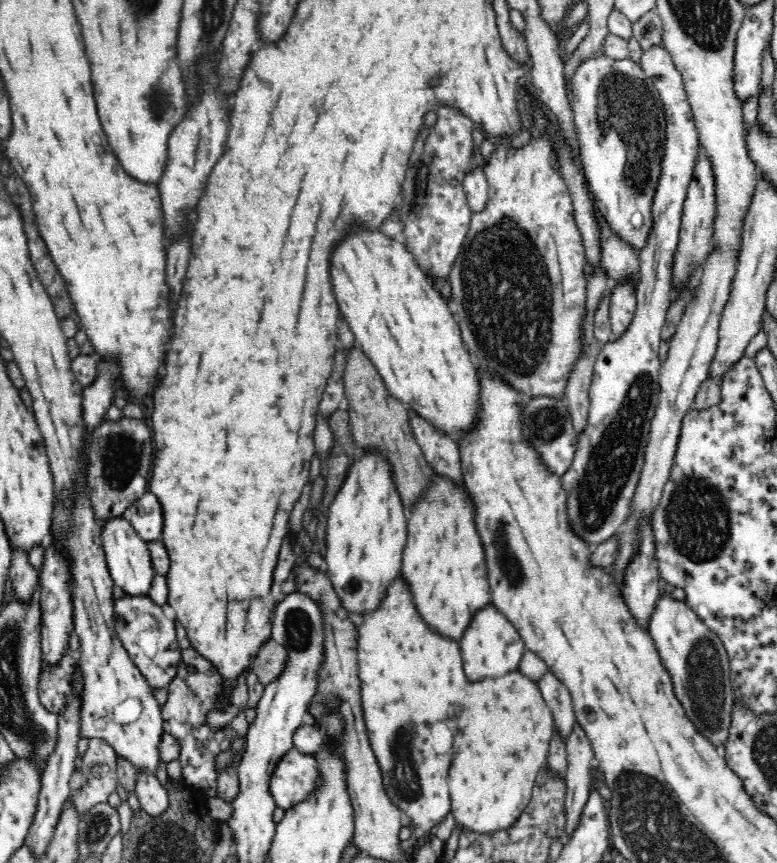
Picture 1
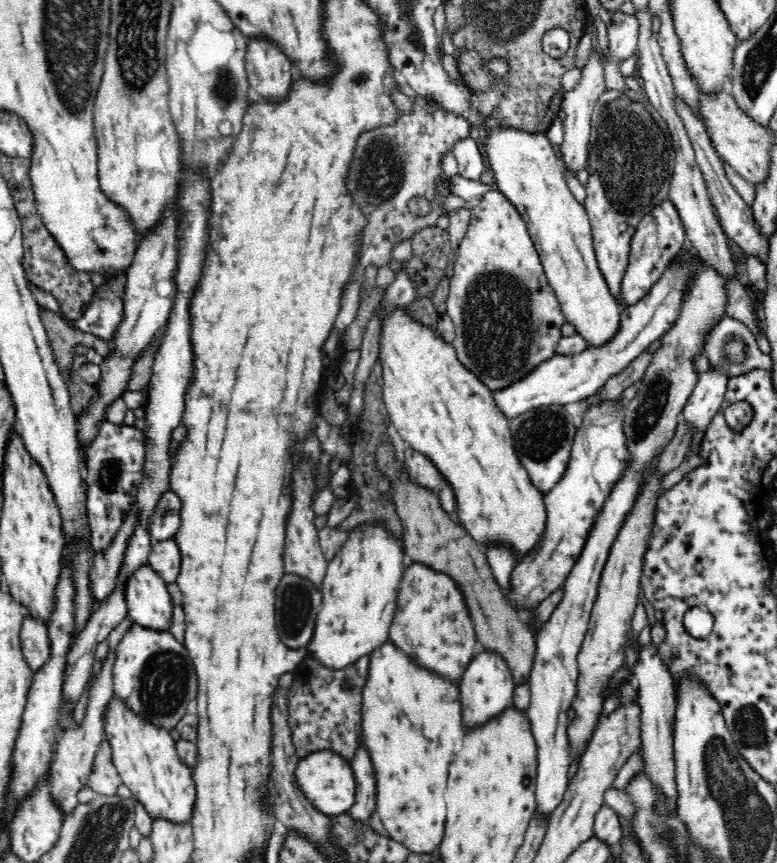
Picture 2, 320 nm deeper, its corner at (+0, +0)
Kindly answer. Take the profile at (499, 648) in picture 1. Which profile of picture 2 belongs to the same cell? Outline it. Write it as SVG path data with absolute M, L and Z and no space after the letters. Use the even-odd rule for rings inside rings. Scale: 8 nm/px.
M490 649L482 650L469 661L462 673L459 687L464 724L484 722L513 704L515 680L511 668L499 653Z

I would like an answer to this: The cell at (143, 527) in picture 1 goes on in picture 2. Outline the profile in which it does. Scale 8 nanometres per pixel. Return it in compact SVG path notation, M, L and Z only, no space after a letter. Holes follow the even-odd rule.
M172 491L161 492L146 526L146 533L153 543L174 539L181 524L180 503L180 499Z

